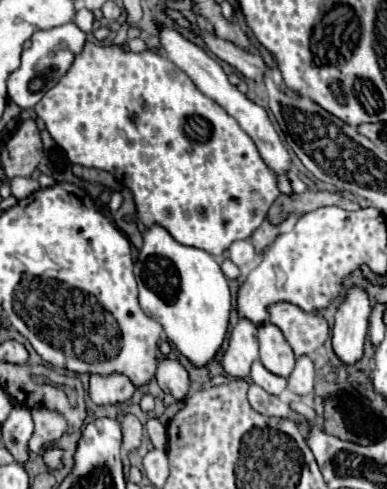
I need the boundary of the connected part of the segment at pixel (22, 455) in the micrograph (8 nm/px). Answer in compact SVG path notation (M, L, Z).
M13 407L9 417L1 423L1 435L5 449L11 451L17 463L27 461L27 443L33 435L33 417L27 407Z

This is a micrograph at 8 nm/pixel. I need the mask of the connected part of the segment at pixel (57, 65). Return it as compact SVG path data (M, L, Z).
M67 23L55 29L47 29L47 31L37 31L31 37L31 47L23 51L21 57L21 67L9 75L7 79L7 93L9 99L13 103L17 103L21 109L31 109L35 107L41 97L55 87L55 83L59 83L59 79L63 75L67 75L71 63L75 61L75 55L79 55L79 51L83 51L85 43L89 41L87 33L83 29L79 29L75 23Z

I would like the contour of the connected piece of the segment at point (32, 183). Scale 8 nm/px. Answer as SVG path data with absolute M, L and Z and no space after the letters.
M15 177L13 181L9 181L9 185L12 195L14 195L17 200L25 199L25 197L29 197L33 191L39 189L39 183L37 183L35 179L23 179L23 177Z

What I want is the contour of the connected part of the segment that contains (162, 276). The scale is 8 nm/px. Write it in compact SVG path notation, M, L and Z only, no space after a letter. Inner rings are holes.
M159 225L147 229L143 241L135 263L141 309L163 325L169 341L181 355L195 367L205 367L215 359L227 339L231 315L229 281L207 251L179 245Z

